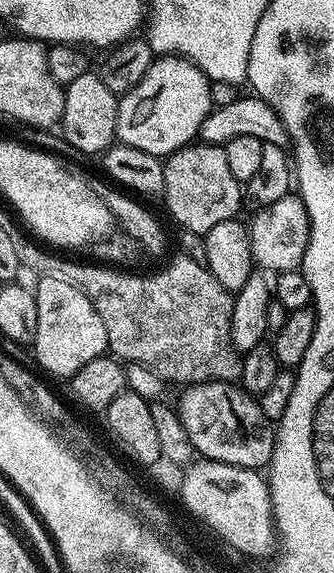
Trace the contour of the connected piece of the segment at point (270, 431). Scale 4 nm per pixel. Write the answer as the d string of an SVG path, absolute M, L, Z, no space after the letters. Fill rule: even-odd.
M205 381L199 385L185 386L181 393L182 399L176 403L176 410L199 458L259 471L269 466L276 444L276 429L264 415L261 404L245 389L229 381Z

